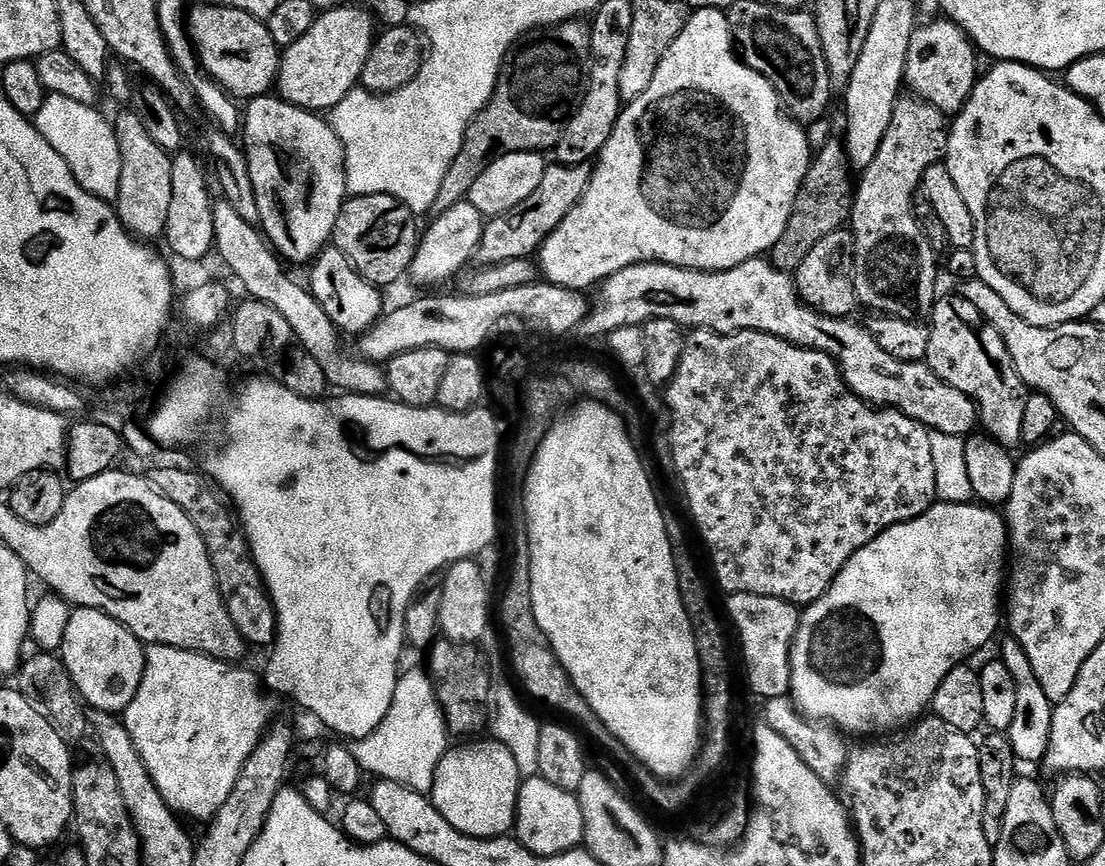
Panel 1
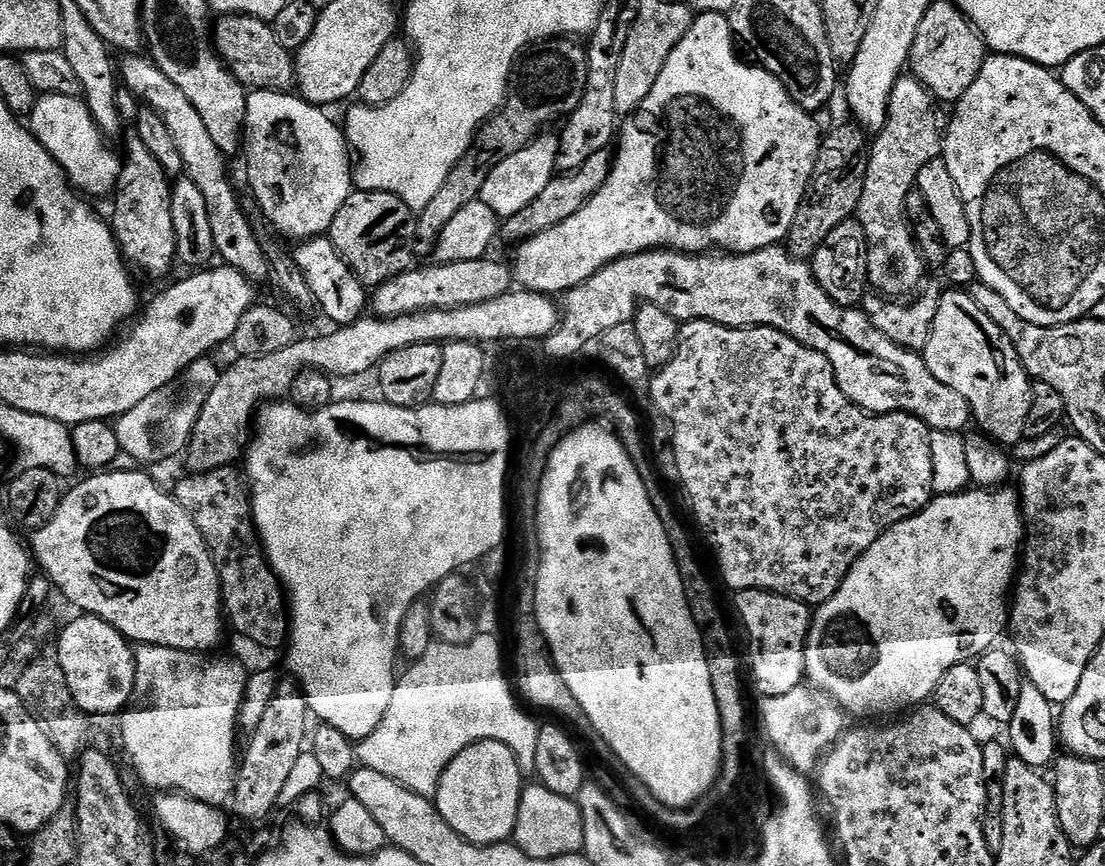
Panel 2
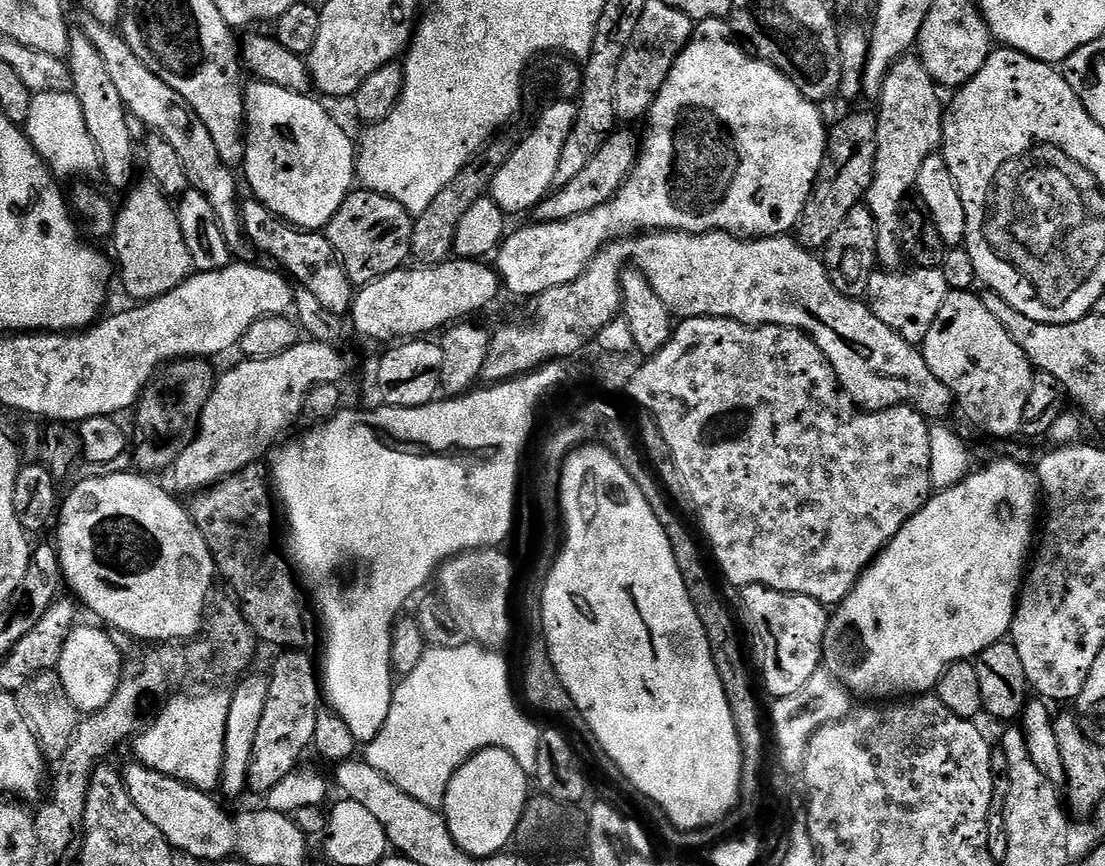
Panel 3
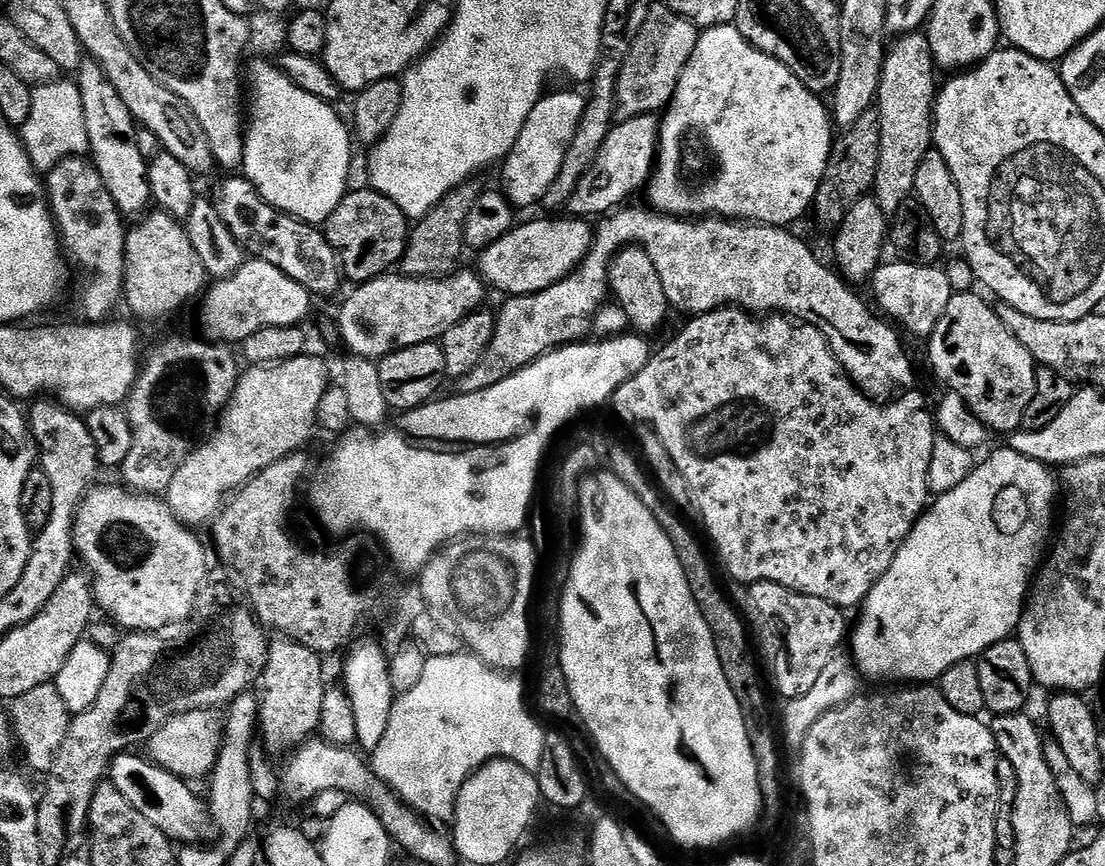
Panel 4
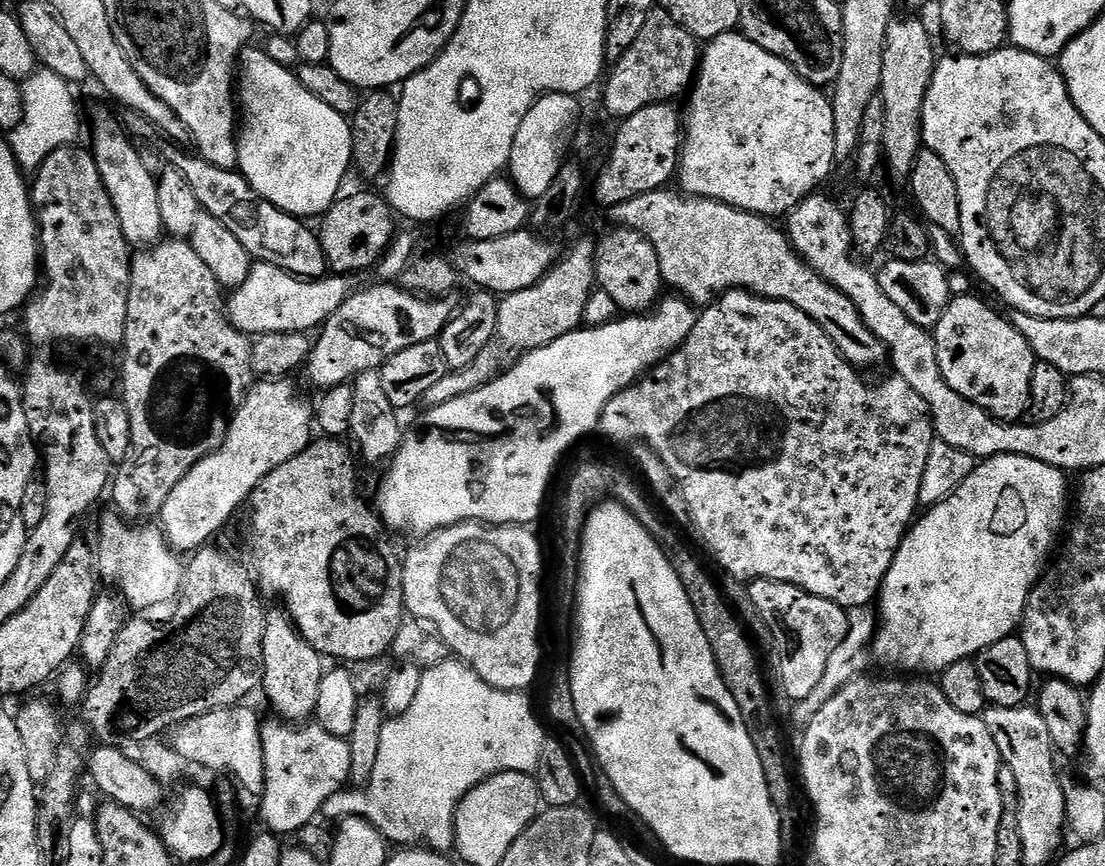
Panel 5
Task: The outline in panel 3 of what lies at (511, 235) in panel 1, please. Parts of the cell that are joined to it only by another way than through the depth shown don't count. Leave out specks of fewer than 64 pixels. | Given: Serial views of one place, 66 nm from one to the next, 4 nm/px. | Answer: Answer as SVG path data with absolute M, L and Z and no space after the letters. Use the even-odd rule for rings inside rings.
M617 130L612 137L586 162L582 174L574 178L562 188L556 188L551 194L544 197L534 209L534 216L539 223L549 224L550 222L562 222L570 218L578 218L578 214L586 214L614 198L618 190L628 181L628 176L632 173L632 167L636 164L636 158L640 155L641 141L632 132Z

